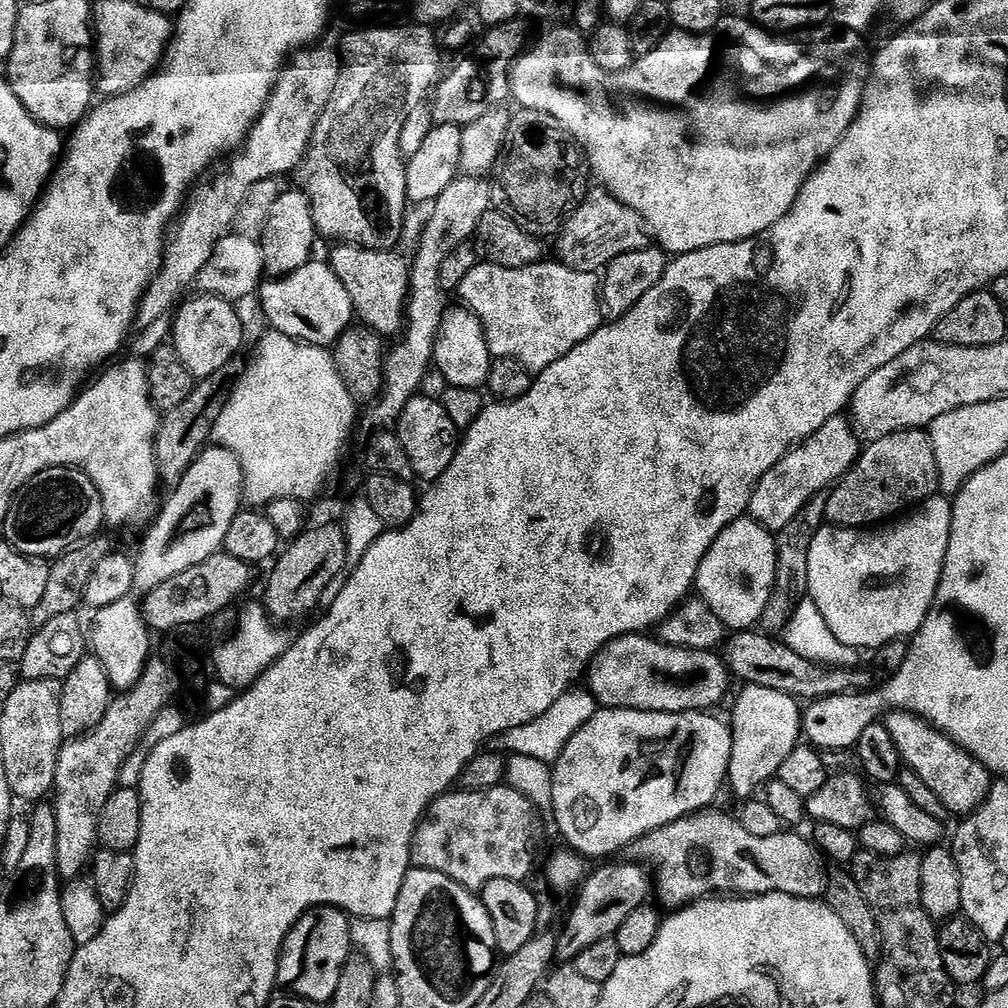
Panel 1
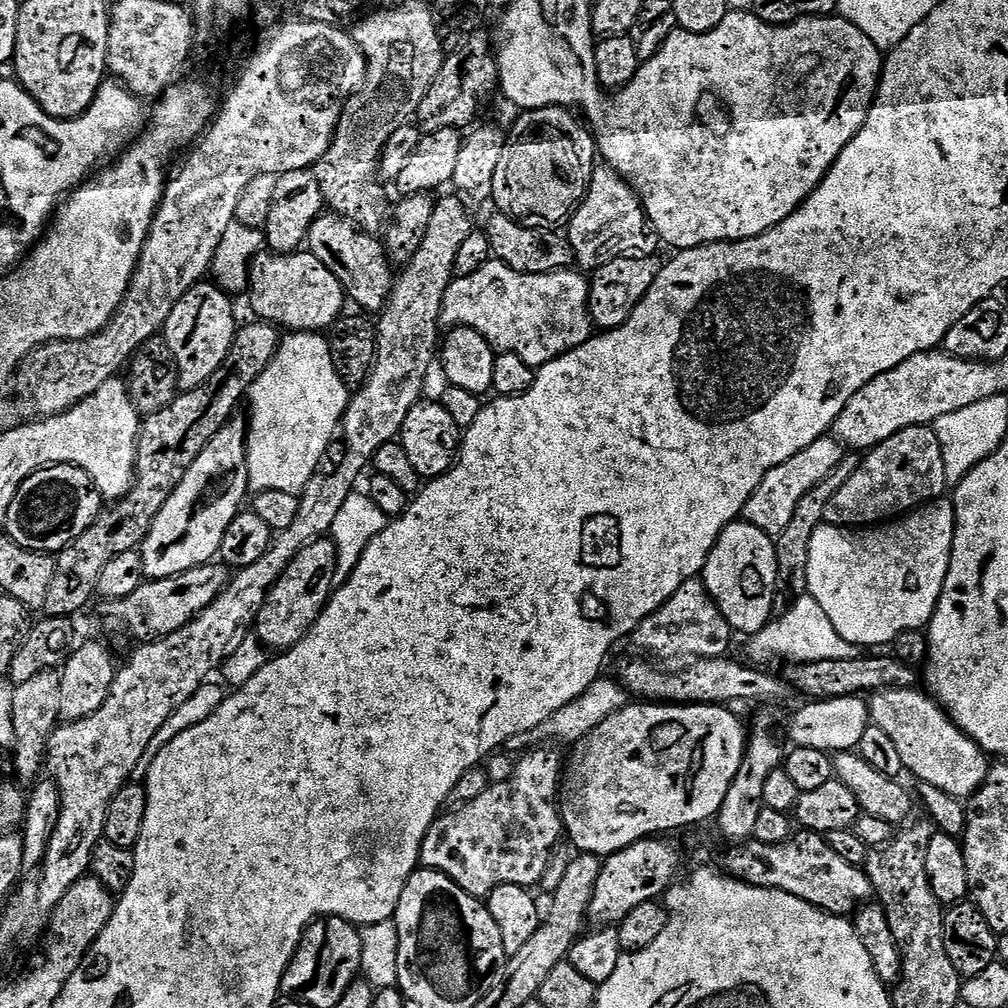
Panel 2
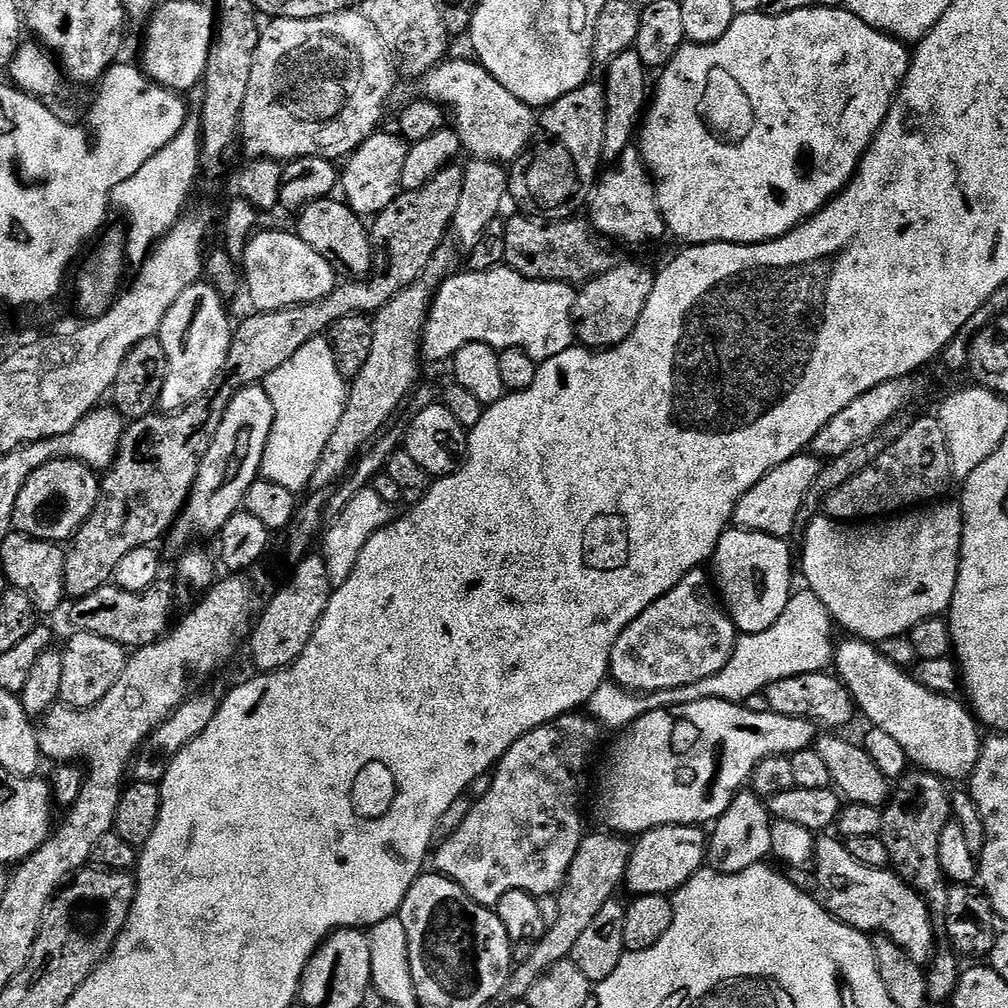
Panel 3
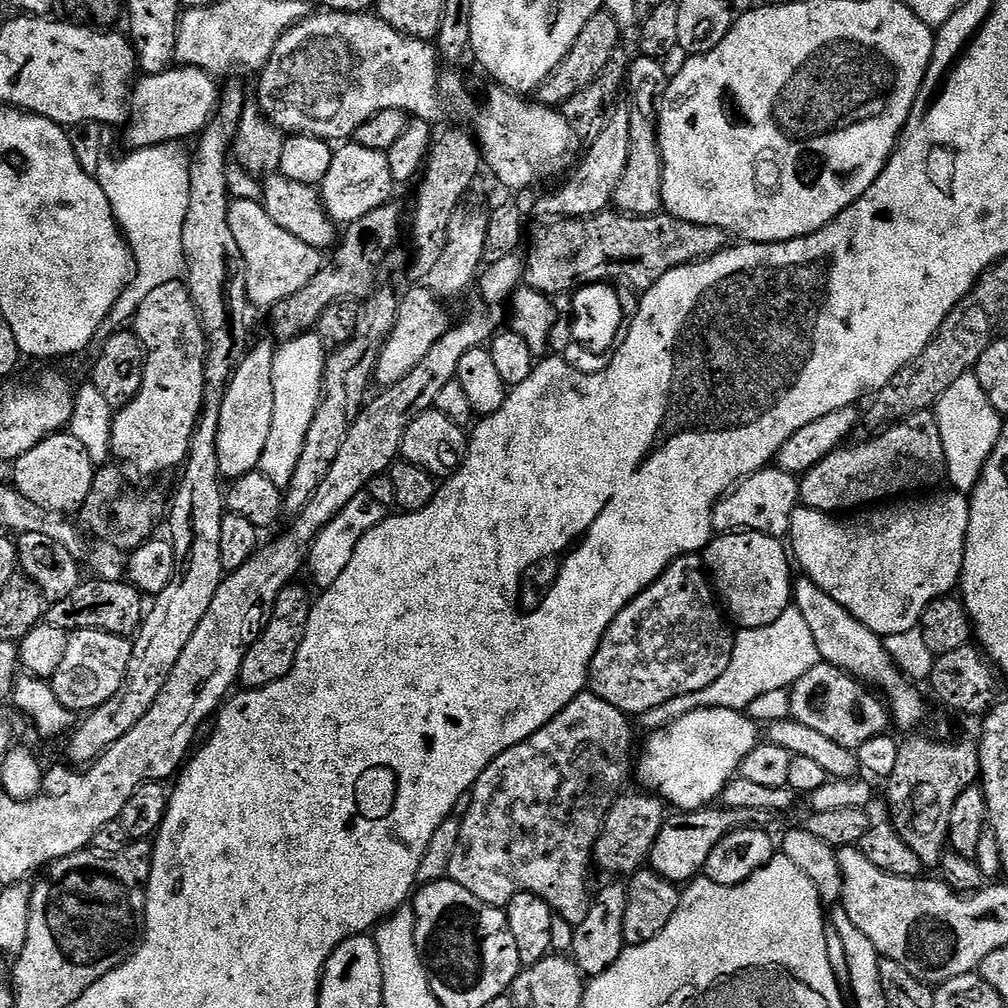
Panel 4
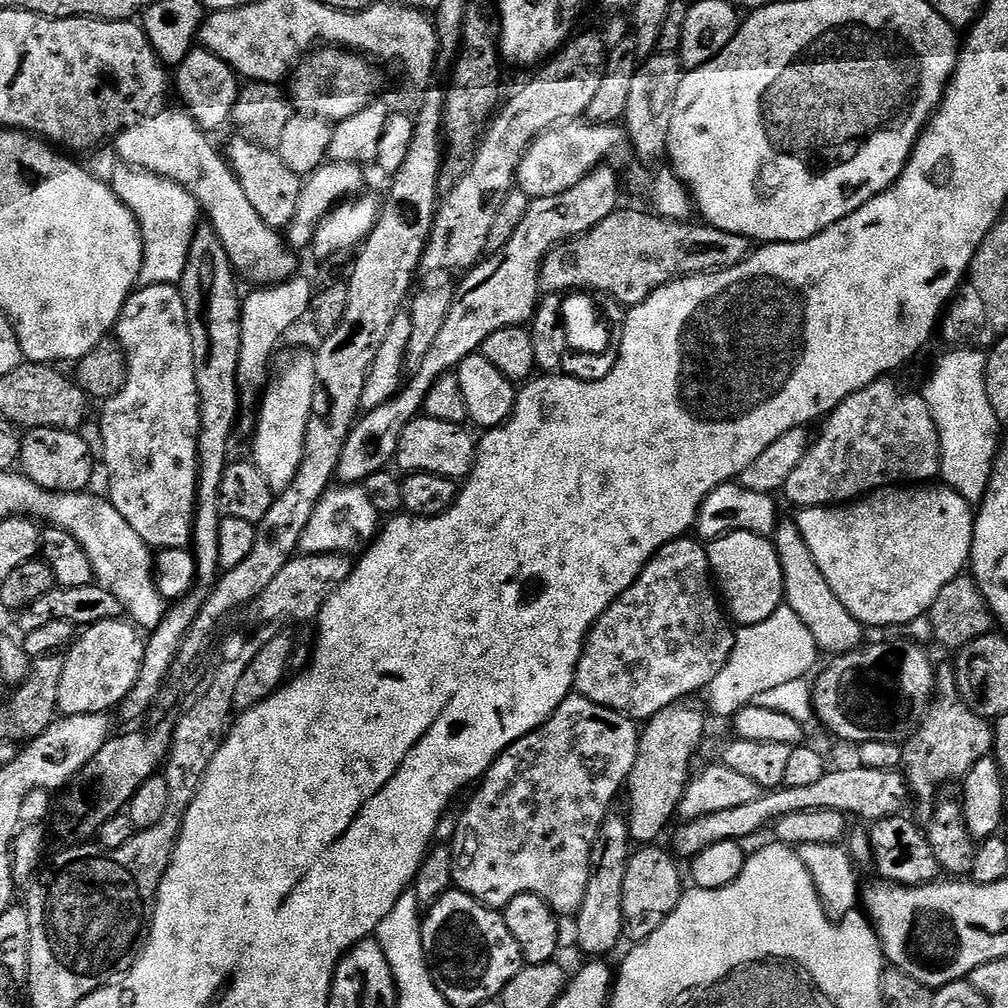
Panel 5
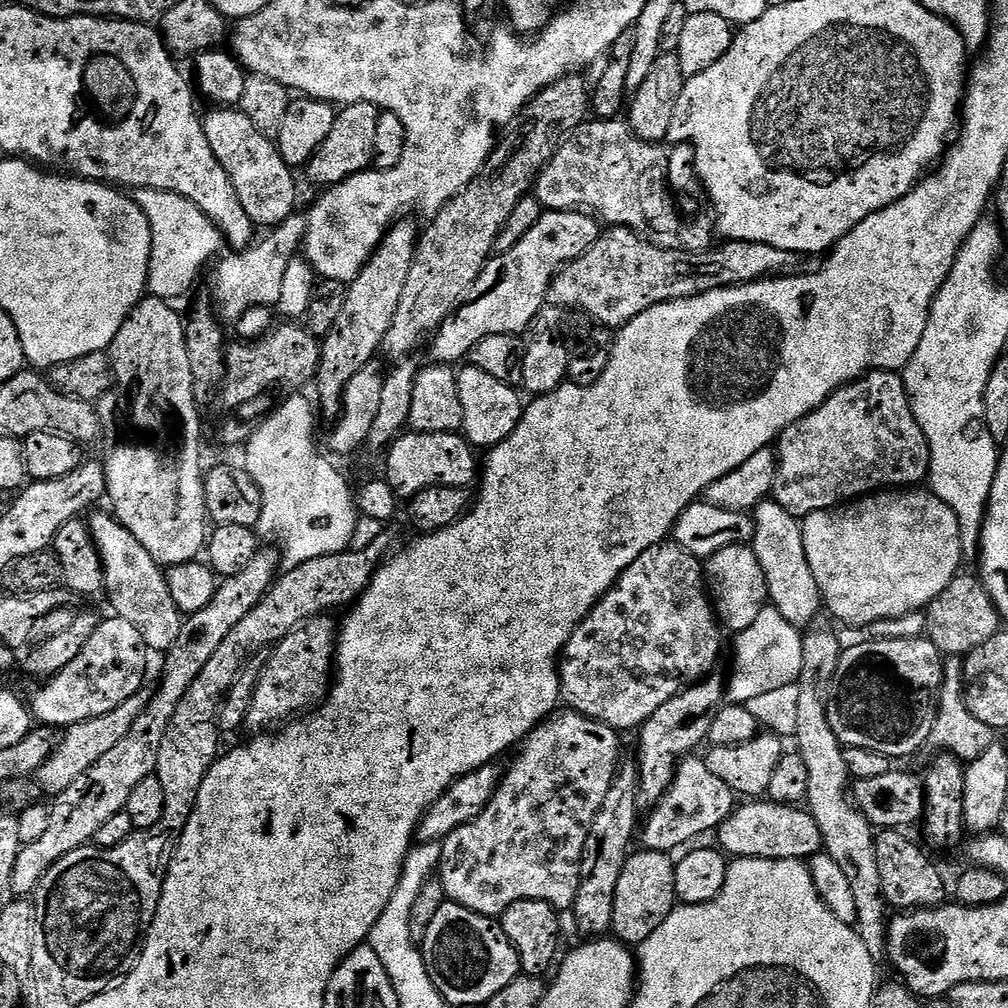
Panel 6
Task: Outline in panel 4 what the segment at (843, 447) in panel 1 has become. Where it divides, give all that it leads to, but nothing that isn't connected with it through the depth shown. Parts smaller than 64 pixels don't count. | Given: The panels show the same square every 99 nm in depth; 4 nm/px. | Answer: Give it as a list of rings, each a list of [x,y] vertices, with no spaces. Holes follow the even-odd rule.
[[[779,466],[761,468],[753,476],[741,480],[712,509],[712,526],[717,533],[727,534],[733,530],[761,532],[767,536],[784,538],[792,527],[792,515],[801,503],[800,484],[795,475]]]

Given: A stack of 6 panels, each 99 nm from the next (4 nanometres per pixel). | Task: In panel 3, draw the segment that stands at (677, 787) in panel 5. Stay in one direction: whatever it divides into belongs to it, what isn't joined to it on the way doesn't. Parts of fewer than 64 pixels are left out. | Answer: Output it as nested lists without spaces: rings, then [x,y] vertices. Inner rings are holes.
[[[607,830],[600,832],[589,831],[581,840],[574,860],[564,878],[564,885],[560,887],[556,900],[556,917],[552,925],[543,929],[542,935],[531,945],[532,953],[524,961],[517,963],[508,976],[506,986],[500,991],[499,999],[506,1002],[523,1001],[528,995],[530,986],[538,980],[540,975],[550,966],[569,959],[574,950],[574,942],[578,942],[578,934],[594,922],[594,914],[602,910],[607,900],[617,895],[617,888],[623,883],[624,870],[628,864],[630,844],[623,835],[613,834]]]

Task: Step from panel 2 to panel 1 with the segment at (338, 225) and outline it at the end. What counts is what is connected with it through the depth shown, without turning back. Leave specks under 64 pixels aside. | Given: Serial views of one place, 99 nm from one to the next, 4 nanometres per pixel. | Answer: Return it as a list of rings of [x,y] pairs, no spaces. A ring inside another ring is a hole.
[[[340,244],[333,248],[336,249],[332,252],[330,263],[342,286],[346,286],[346,294],[350,294],[355,319],[363,327],[372,328],[385,338],[391,337],[391,332],[399,333],[406,324],[409,261],[404,261],[396,250],[366,250],[359,244]]]

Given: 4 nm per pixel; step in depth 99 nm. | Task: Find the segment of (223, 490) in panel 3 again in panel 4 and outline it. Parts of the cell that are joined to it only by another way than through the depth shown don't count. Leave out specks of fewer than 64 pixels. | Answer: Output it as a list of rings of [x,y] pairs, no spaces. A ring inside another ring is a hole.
[[[260,342],[244,354],[226,388],[219,414],[217,454],[219,472],[223,479],[233,480],[259,467],[266,438],[270,436],[273,422],[274,390],[273,360],[276,357],[274,344]]]

